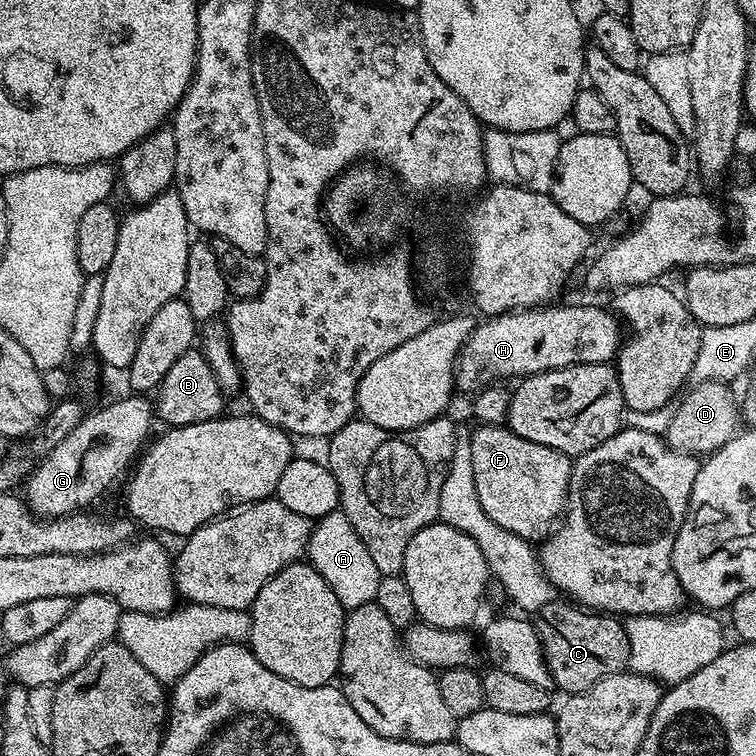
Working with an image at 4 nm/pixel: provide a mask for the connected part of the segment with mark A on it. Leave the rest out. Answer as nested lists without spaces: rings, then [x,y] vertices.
[[[339,509],[328,513],[319,519],[312,529],[308,539],[307,559],[326,579],[335,597],[346,610],[371,604],[375,601],[380,581],[378,566],[371,560],[369,550],[359,538],[357,532],[350,526],[349,519]]]

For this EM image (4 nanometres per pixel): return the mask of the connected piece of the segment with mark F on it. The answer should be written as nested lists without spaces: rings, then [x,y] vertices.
[[[480,424],[476,429],[471,433],[470,462],[482,510],[502,530],[510,530],[510,534],[518,534],[529,542],[543,541],[561,519],[568,499],[573,457],[550,446],[538,446],[538,442],[526,442],[526,438],[518,438],[507,426]]]

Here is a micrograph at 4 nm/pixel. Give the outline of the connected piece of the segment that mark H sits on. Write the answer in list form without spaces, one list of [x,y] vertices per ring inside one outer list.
[[[556,302],[551,306],[537,306],[527,310],[509,312],[503,316],[489,316],[477,323],[472,336],[465,342],[456,358],[456,388],[459,391],[475,393],[489,382],[499,381],[499,376],[523,378],[551,368],[565,368],[575,364],[612,364],[620,352],[622,324],[615,312],[596,304],[564,304]]]

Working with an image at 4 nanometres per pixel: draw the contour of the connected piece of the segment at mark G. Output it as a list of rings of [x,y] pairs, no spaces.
[[[131,394],[125,400],[106,404],[97,412],[89,411],[84,420],[37,463],[40,465],[28,480],[26,495],[26,503],[37,518],[58,520],[73,512],[91,509],[91,504],[120,475],[123,477],[129,465],[141,455],[149,439],[148,431],[154,425],[153,401],[140,394]]]

